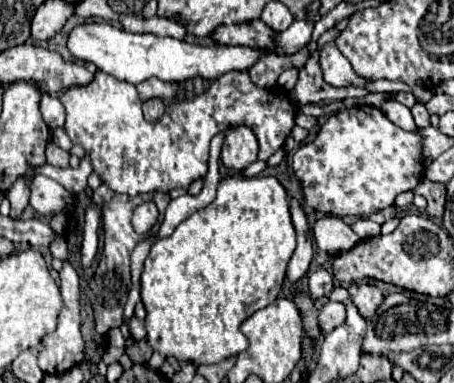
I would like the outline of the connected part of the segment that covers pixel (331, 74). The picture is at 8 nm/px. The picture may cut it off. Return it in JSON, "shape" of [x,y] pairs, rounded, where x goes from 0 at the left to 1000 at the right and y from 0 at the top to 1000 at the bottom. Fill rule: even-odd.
{"shape":[[[736,107],[709,117],[705,175],[714,191],[714,211],[727,217],[731,227],[762,227],[762,222],[806,227],[806,217],[811,217],[811,206],[802,206],[802,201],[784,196],[784,185],[775,185],[775,170],[749,138],[749,128],[740,123]]]}

